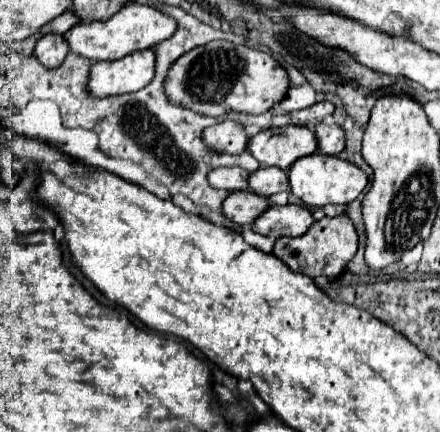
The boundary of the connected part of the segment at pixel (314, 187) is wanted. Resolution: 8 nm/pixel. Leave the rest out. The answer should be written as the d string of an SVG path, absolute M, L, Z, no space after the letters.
M315 152L315 156L305 156L305 160L297 160L293 168L289 168L289 184L291 192L301 198L307 206L327 206L327 204L349 204L353 202L363 188L367 186L367 174L357 168L353 162L347 162L339 156L327 156Z

